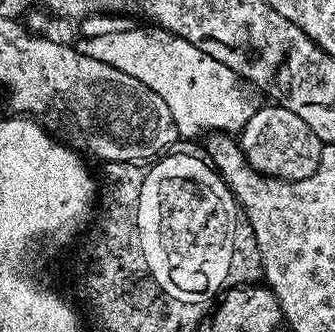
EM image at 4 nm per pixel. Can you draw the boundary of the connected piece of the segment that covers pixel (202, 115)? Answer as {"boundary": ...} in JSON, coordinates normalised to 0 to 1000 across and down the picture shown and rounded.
{"boundary":[[[385,78],[358,99],[248,111],[224,123],[221,139],[257,163],[257,175],[293,175],[293,187],[316,187],[316,199],[340,199],[340,211],[412,235],[424,259],[448,259],[448,271],[496,307],[540,413],[713,401],[752,352],[758,310],[728,280],[731,256],[704,217],[687,211],[687,199],[663,199],[651,175],[603,163],[603,151],[555,127],[555,114],[490,84],[430,81],[442,84]]]}

